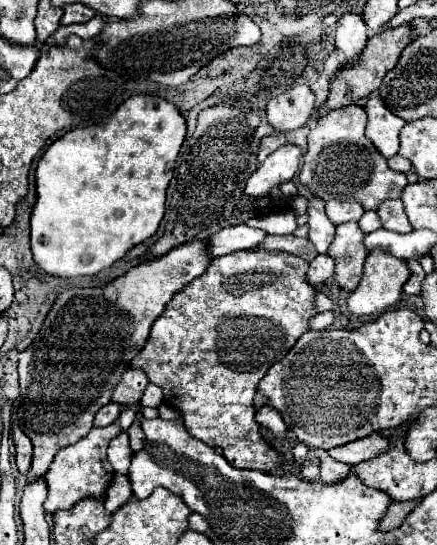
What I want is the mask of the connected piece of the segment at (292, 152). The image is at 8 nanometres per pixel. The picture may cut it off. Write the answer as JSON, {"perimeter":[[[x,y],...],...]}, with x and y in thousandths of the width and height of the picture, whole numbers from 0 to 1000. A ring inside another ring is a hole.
{"perimeter":[[[654,262],[636,270],[568,328],[563,361],[604,361],[622,343],[664,332],[686,310],[691,299],[686,292],[691,292],[691,273],[682,266]]]}

